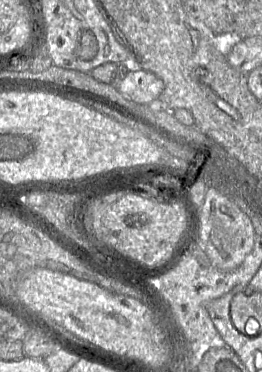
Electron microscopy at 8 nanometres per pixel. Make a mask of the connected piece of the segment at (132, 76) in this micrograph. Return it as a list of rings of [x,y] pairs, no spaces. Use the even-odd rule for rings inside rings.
[[[130,70],[116,85],[126,98],[138,104],[149,104],[156,100],[164,88],[163,81],[147,70]]]

